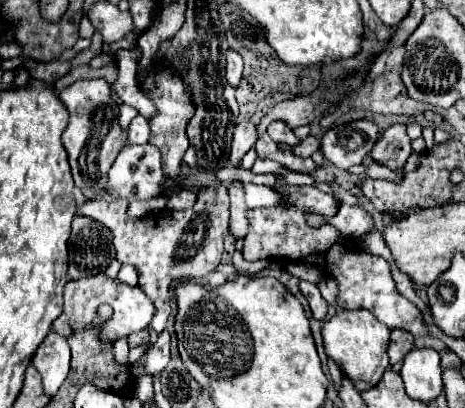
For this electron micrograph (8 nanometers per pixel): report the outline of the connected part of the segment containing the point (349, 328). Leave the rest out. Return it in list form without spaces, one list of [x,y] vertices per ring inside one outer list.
[[[339,310],[331,320],[323,324],[323,342],[325,354],[337,362],[341,372],[357,386],[359,392],[369,390],[375,386],[383,372],[389,366],[387,360],[387,346],[389,346],[391,330],[379,322],[369,310]]]

